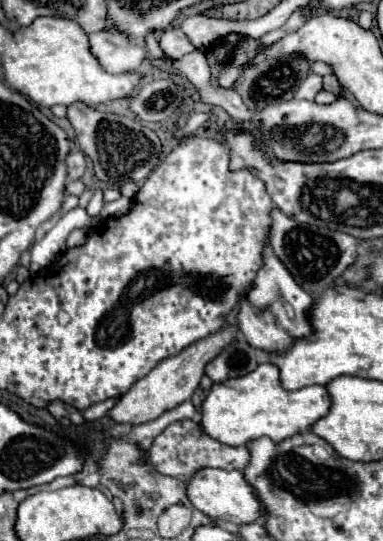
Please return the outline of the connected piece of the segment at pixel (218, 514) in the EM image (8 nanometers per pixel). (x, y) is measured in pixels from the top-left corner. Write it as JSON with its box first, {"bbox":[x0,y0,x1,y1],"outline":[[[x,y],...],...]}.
{"bbox":[187,468,263,524],"outline":[[[201,468],[187,480],[187,498],[191,504],[209,518],[221,518],[233,524],[249,524],[263,516],[253,488],[243,480],[241,470]]]}

